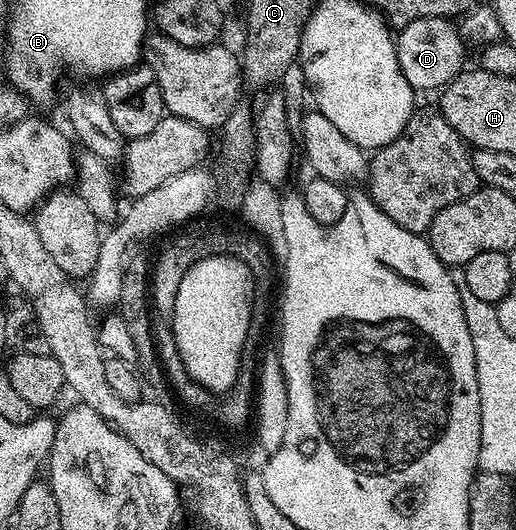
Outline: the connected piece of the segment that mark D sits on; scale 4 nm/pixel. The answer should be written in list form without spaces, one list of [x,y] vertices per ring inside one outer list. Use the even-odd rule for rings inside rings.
[[[420,18],[412,22],[397,33],[396,47],[400,70],[418,94],[445,88],[465,65],[462,63],[466,60],[467,45],[450,18]]]

